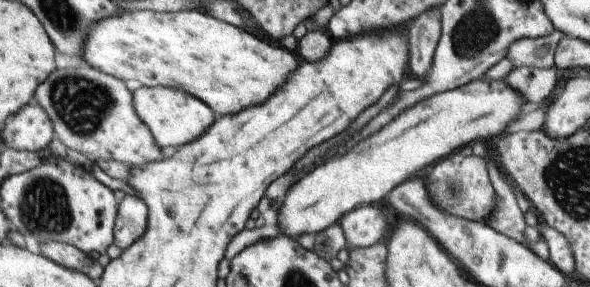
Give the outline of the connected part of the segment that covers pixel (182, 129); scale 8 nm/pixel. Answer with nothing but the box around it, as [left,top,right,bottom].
[132,87,213,151]

